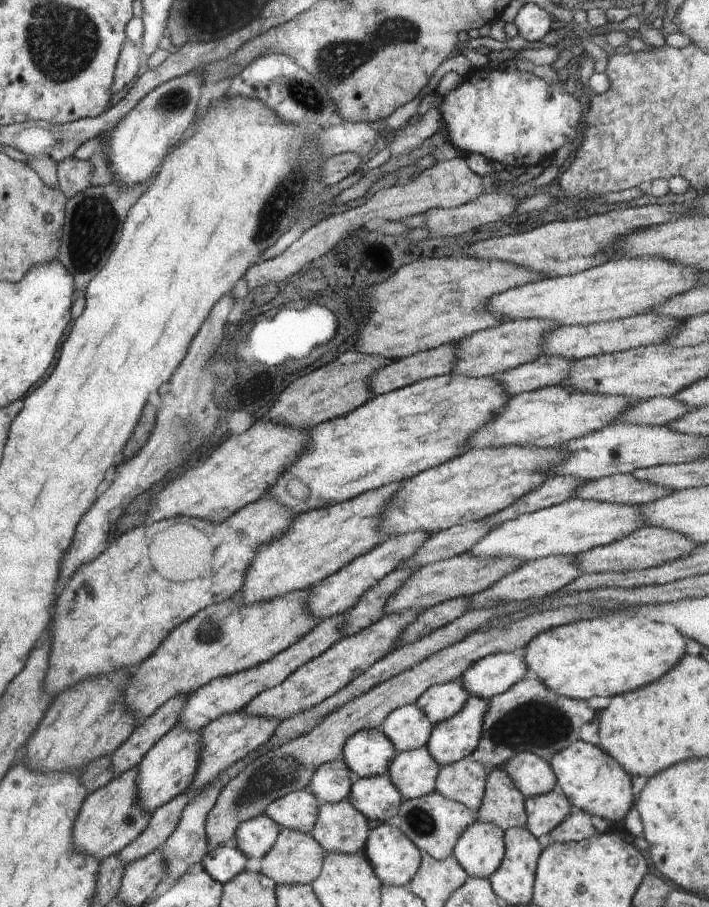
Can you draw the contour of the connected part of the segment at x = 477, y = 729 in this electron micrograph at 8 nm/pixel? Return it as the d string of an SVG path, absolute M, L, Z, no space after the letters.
M469 697L460 712L434 725L432 734L428 736L426 750L432 754L432 760L436 760L438 766L448 766L469 758L478 748L486 710L488 699Z

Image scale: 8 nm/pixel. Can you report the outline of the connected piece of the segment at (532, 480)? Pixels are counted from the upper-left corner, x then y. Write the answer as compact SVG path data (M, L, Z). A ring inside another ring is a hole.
M508 446L468 449L448 462L419 472L404 481L392 504L383 512L380 528L390 537L408 532L437 533L474 520L485 519L512 506L518 498L536 490L544 480L554 477L550 468L568 458L566 448Z

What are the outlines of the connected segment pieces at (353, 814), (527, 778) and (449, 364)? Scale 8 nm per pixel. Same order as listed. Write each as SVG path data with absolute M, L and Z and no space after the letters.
M348 799L334 804L321 804L318 808L318 820L312 828L312 838L322 845L322 850L338 854L354 854L364 850L368 834L371 832L368 819L360 814Z
M520 752L503 765L510 780L526 798L548 794L557 788L556 776L550 763L532 752Z
M453 344L442 345L424 352L397 359L376 370L368 380L372 394L381 395L419 380L448 375L456 364L456 348Z

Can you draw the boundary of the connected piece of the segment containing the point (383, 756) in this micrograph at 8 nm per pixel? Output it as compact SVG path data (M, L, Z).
M381 729L361 730L352 735L344 744L342 757L348 770L354 778L370 778L380 776L388 772L389 764L392 758L396 756L394 744L388 740L388 736Z

